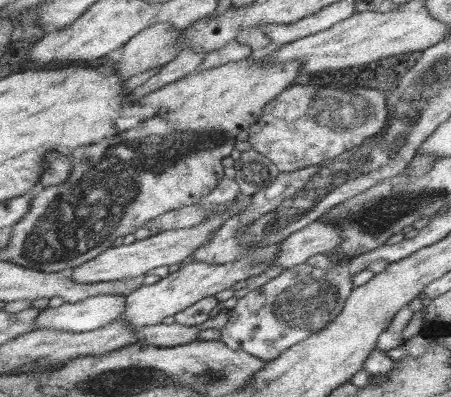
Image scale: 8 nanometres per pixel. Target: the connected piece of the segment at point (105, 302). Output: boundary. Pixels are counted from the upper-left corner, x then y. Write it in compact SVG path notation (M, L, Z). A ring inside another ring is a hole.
M96 295L78 302L47 307L37 316L36 329L63 330L73 333L93 331L122 317L126 296Z

